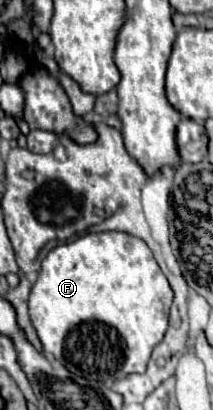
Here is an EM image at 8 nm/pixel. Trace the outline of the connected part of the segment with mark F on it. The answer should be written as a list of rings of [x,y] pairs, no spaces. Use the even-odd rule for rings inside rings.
[[[97,232],[53,248],[29,296],[29,316],[47,354],[53,354],[73,376],[91,382],[117,382],[147,370],[151,350],[163,340],[173,290],[149,246],[125,232]]]

